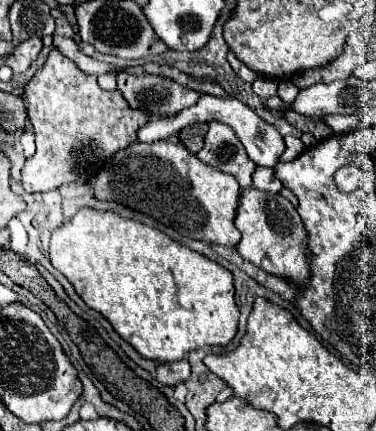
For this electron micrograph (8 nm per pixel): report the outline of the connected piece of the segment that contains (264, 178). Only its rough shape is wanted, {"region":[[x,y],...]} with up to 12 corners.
{"region":[[256,167],[252,187],[258,191],[280,193],[282,183],[274,169]]}

